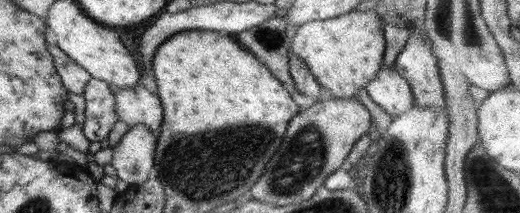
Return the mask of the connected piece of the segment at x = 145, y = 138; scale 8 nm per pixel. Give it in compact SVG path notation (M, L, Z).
M136 125L129 128L129 131L121 138L118 145L113 147L112 166L116 169L117 178L128 182L128 184L140 184L146 182L154 174L154 153L157 135L151 133L146 125Z

